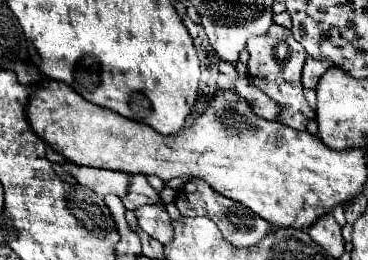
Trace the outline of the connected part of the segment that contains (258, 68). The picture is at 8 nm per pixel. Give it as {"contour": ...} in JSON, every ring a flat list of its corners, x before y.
{"contour":[[272,23,269,27,269,33,247,39,247,51,249,51,247,67,249,67,251,83,255,87,259,87,263,93,267,93,281,107,279,121,289,125,289,127,295,127,295,129,305,129,307,121,313,119,315,113,303,97,301,69,303,69,303,63,307,57,303,45,295,41,295,37,291,35,289,29]]}

